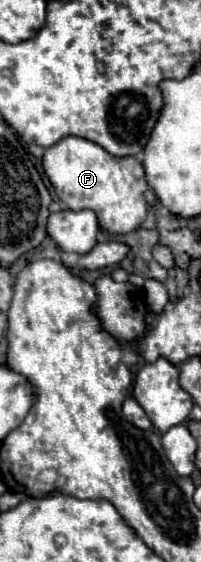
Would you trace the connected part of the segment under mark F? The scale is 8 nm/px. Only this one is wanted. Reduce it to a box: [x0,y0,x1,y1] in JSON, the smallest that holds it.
[43,136,149,236]

